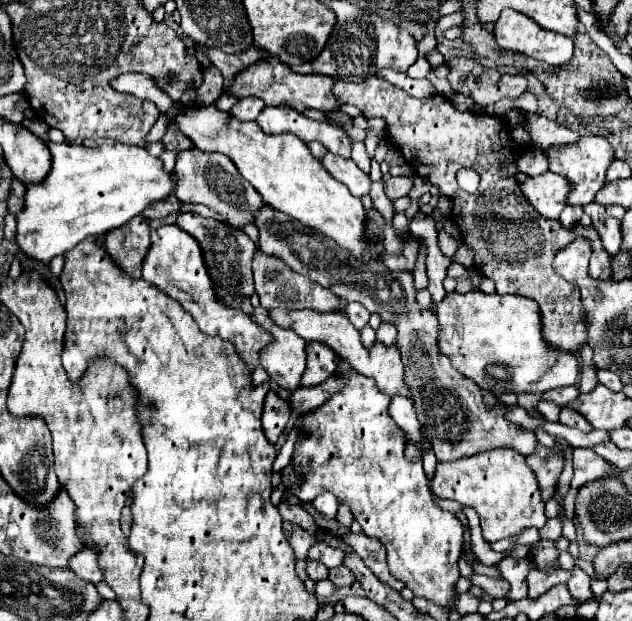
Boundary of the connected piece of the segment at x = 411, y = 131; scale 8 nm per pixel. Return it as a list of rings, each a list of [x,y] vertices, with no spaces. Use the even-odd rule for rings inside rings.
[[[371,75],[361,83],[337,81],[333,85],[333,95],[339,103],[355,105],[365,119],[381,117],[385,121],[385,131],[389,143],[393,143],[407,165],[415,169],[419,177],[429,179],[439,187],[441,195],[453,201],[451,217],[457,223],[463,243],[475,251],[475,267],[481,275],[497,283],[497,293],[515,293],[539,303],[543,321],[543,339],[555,349],[579,351],[587,343],[587,325],[579,299],[579,289],[559,277],[553,269],[553,259],[559,249],[571,243],[575,237],[585,237],[591,241],[591,261],[589,275],[593,279],[611,277],[611,255],[605,253],[601,239],[593,227],[585,229],[575,225],[571,229],[561,227],[559,221],[541,217],[529,201],[523,197],[515,173],[515,159],[519,157],[519,145],[511,139],[511,127],[499,117],[473,111],[457,111],[449,99],[441,95],[417,99],[399,89],[397,85],[385,81],[383,77]],[[461,167],[471,167],[479,173],[481,183],[477,193],[465,193],[457,185],[457,171]]]

